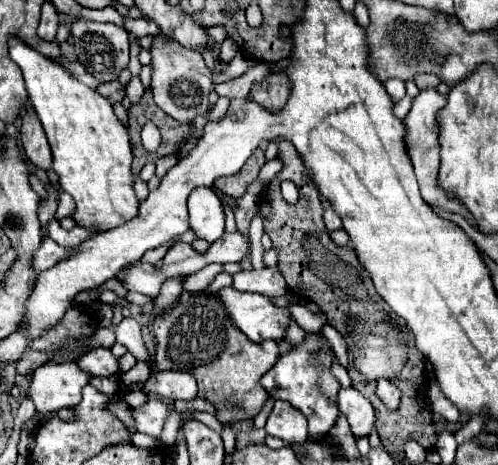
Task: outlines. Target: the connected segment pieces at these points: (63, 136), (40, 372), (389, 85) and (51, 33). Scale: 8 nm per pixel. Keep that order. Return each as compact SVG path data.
M10 39L10 57L20 67L26 89L28 89L28 99L30 99L40 123L44 125L44 131L46 131L46 137L48 137L48 143L50 143L50 149L54 155L52 169L58 175L60 187L66 193L70 193L76 203L76 209L72 213L72 219L76 221L76 225L92 229L92 231L108 231L108 229L114 229L114 227L134 219L138 215L140 201L134 193L134 177L132 177L132 169L130 169L132 149L130 149L130 141L128 141L128 131L114 115L110 101L106 97L102 97L100 93L92 91L90 87L82 85L80 81L76 81L58 63L50 61L48 57L44 57L42 53L34 51L32 47L24 45L18 39Z
M76 361L46 363L32 375L28 397L32 397L38 413L76 407L82 399L82 389L88 385L90 373L80 369Z
M390 79L390 81L384 81L382 83L384 87L386 87L386 93L394 99L394 101L398 101L398 99L402 99L404 95L406 95L406 89L404 89L404 81L398 81L398 79Z
M44 3L42 5L42 17L40 17L40 25L38 25L38 37L44 41L54 41L58 31L58 13L54 9L52 3Z

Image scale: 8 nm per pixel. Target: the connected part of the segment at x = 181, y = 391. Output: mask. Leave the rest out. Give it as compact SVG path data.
M158 371L144 385L146 391L152 391L166 399L194 399L196 397L196 381L190 373L182 371Z

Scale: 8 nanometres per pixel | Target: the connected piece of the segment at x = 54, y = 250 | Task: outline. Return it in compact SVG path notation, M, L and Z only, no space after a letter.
M46 237L46 239L42 241L42 247L32 253L32 269L34 269L36 273L46 271L46 269L50 269L52 265L56 265L60 259L68 257L68 253L70 253L70 249L64 249L64 247L60 247L60 245L56 245L50 237Z

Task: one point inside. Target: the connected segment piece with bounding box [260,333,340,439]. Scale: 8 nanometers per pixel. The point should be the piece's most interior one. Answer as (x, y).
(302, 377)

